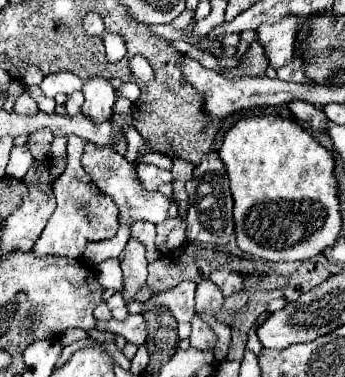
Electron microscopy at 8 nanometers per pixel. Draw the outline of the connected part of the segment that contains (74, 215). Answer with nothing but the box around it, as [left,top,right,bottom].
[33,136,119,258]

